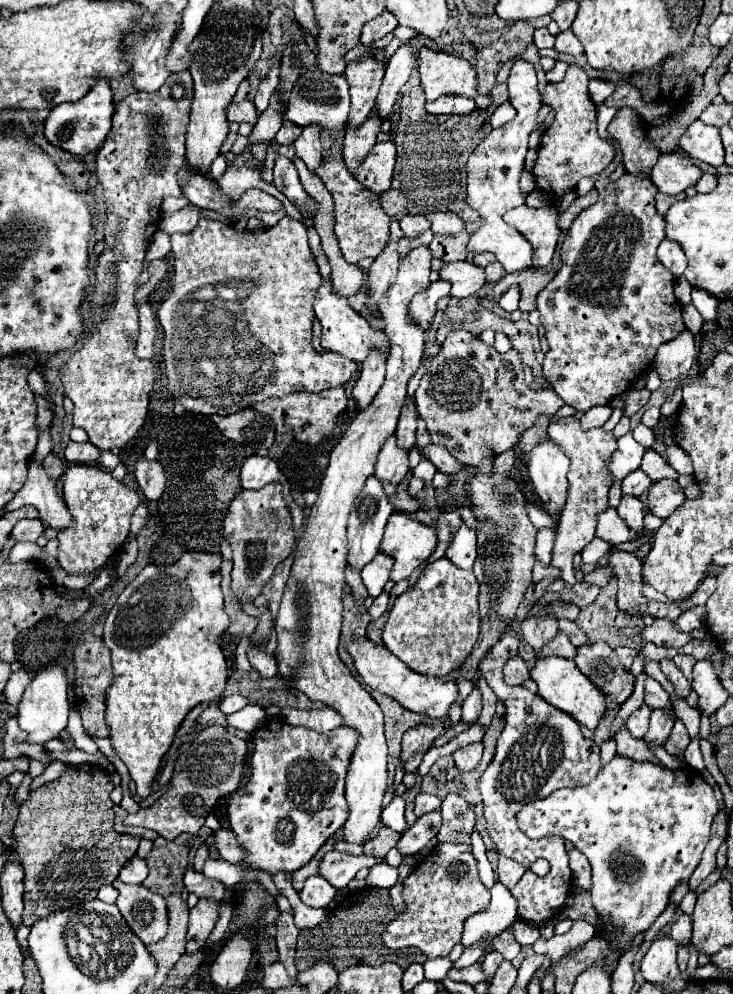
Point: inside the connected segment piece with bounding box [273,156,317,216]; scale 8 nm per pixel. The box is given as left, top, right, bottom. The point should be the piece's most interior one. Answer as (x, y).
(285, 178)

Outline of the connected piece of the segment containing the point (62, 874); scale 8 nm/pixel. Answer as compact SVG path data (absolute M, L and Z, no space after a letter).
M67 764L67 770L59 780L33 790L19 806L19 816L13 826L15 846L9 848L9 858L19 862L25 872L25 926L31 928L33 922L41 918L75 906L83 906L85 902L93 900L97 896L97 890L105 884L111 884L119 876L121 866L135 856L139 838L117 834L113 830L113 802L109 798L113 788L115 786L103 768L95 764Z

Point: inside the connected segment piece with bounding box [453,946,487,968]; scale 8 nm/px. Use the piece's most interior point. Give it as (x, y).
(473, 953)

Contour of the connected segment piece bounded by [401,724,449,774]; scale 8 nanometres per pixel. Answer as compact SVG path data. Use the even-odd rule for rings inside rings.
M437 724L437 726L415 726L413 730L407 730L401 742L401 764L403 772L415 772L423 754L433 746L433 740L439 738L449 726Z

